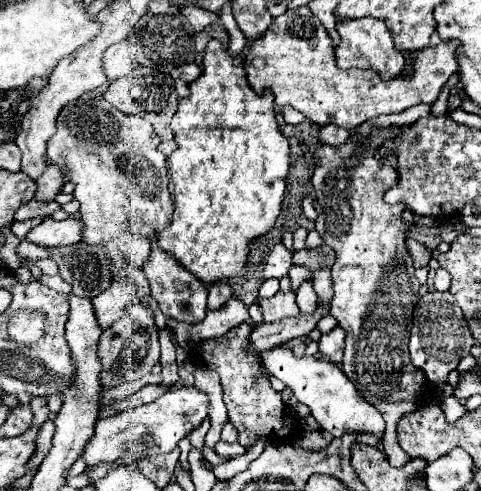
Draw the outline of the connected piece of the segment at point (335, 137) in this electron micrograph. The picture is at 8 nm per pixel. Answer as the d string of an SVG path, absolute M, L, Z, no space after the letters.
M324 126L320 130L320 140L324 144L332 144L332 146L340 146L348 140L350 132L346 128L338 128L338 126Z

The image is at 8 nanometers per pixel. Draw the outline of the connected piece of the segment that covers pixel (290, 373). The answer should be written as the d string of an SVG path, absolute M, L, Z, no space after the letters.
M286 344L260 352L260 366L262 366L262 374L266 378L274 376L274 378L282 380L288 388L292 388L298 402L304 402L312 410L312 416L322 426L324 434L328 434L332 438L340 438L348 432L358 432L358 434L364 432L364 434L374 434L378 438L384 436L382 414L358 394L358 390L346 378L346 374L342 372L340 366L326 362L326 360L318 360L314 356L296 358L292 354L292 348L288 348Z

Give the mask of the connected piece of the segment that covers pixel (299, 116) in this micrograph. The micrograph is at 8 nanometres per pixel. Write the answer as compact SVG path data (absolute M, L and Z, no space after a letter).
M290 106L282 108L280 112L282 112L282 118L284 118L288 124L292 124L292 126L296 126L296 124L300 124L300 122L304 122L304 120L306 120L306 116L304 116L302 112L298 112L298 110L290 108Z

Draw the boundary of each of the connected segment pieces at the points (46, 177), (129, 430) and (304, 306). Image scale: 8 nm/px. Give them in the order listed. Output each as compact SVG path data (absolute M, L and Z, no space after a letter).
M48 164L48 168L40 176L40 180L36 180L36 186L38 186L38 190L34 194L34 200L54 202L56 196L62 192L64 172L60 172L60 168L56 168L54 164Z
M180 386L156 398L152 404L138 406L128 412L120 412L106 420L98 420L96 432L82 452L86 466L94 466L100 462L114 462L124 454L124 450L128 450L128 446L132 446L136 454L142 458L172 452L184 436L188 436L208 418L208 406L210 406L210 400L206 392L198 390L196 386L190 386L190 388Z
M306 280L306 282L298 288L298 292L296 292L298 308L300 308L302 312L314 312L316 300L318 300L318 296L316 296L316 292L314 292L314 288L312 288L312 280Z

